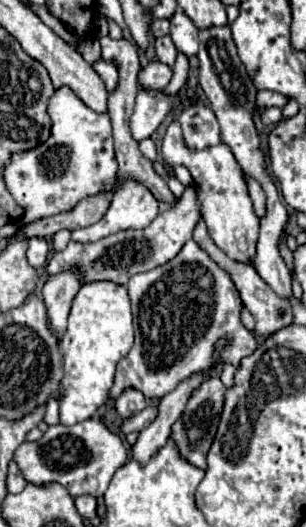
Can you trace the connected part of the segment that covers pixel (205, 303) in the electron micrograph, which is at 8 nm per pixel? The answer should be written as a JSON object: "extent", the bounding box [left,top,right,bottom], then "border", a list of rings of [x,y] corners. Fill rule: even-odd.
{"extent":[112,240,258,400],"border":[[[194,240],[186,242],[178,256],[164,266],[130,278],[126,288],[132,302],[136,342],[118,364],[112,400],[116,400],[126,388],[140,390],[148,400],[160,400],[174,390],[186,374],[206,370],[206,366],[214,362],[210,354],[214,342],[218,342],[222,334],[234,338],[234,346],[226,350],[222,364],[228,362],[240,366],[240,360],[250,356],[258,346],[254,334],[240,322],[242,300],[238,298],[230,276],[226,276],[220,266],[214,266],[210,256]]]}

